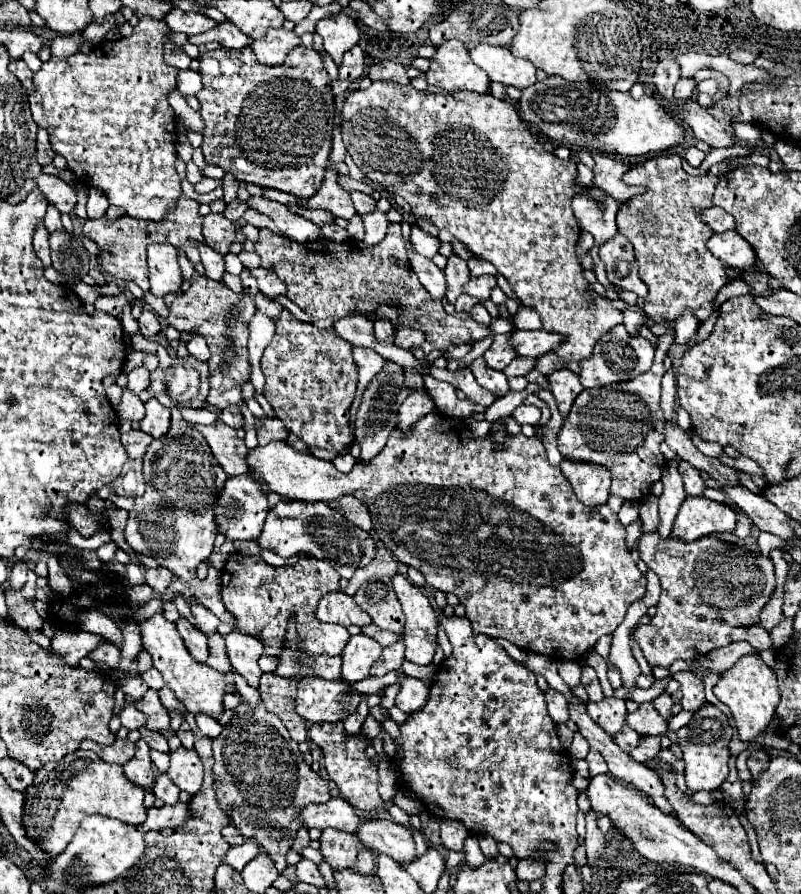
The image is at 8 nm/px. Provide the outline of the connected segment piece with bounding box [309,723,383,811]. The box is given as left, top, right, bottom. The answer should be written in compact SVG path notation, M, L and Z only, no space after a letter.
M321 723L309 727L309 739L323 749L325 755L325 769L329 777L337 783L339 795L353 807L361 811L373 811L383 807L383 799L377 791L377 767L371 765L371 759L365 755L367 739L363 733L355 737L347 737L343 723Z

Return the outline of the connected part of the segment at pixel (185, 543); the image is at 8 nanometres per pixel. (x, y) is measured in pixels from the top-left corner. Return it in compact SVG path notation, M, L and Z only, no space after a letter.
M177 407L171 409L171 427L167 437L153 439L147 447L147 453L143 455L143 475L147 489L143 497L135 499L135 507L129 511L125 527L127 543L133 551L153 557L161 567L167 567L177 575L177 581L173 581L163 593L165 601L171 601L173 595L183 595L185 599L195 595L209 611L221 611L223 623L235 625L235 617L223 609L219 597L219 575L207 577L205 581L195 575L195 567L201 561L207 561L213 551L217 535L215 501L219 501L227 475L215 461L207 441L181 417Z

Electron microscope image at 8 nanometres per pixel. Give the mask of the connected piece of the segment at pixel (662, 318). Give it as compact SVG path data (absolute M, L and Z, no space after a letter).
M677 153L631 165L623 181L627 185L643 185L645 191L617 203L617 227L635 247L639 277L649 287L643 311L653 323L675 323L685 311L691 311L699 323L707 321L715 311L719 289L729 281L727 267L705 245L713 229L699 215L713 207L711 197L719 177L711 171L701 177L691 177L681 165L683 157Z

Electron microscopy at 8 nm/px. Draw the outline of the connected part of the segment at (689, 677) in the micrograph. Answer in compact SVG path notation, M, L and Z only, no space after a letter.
M675 673L673 679L677 679L681 683L681 705L687 711L695 711L705 703L705 689L703 689L703 681L695 675L695 673Z

